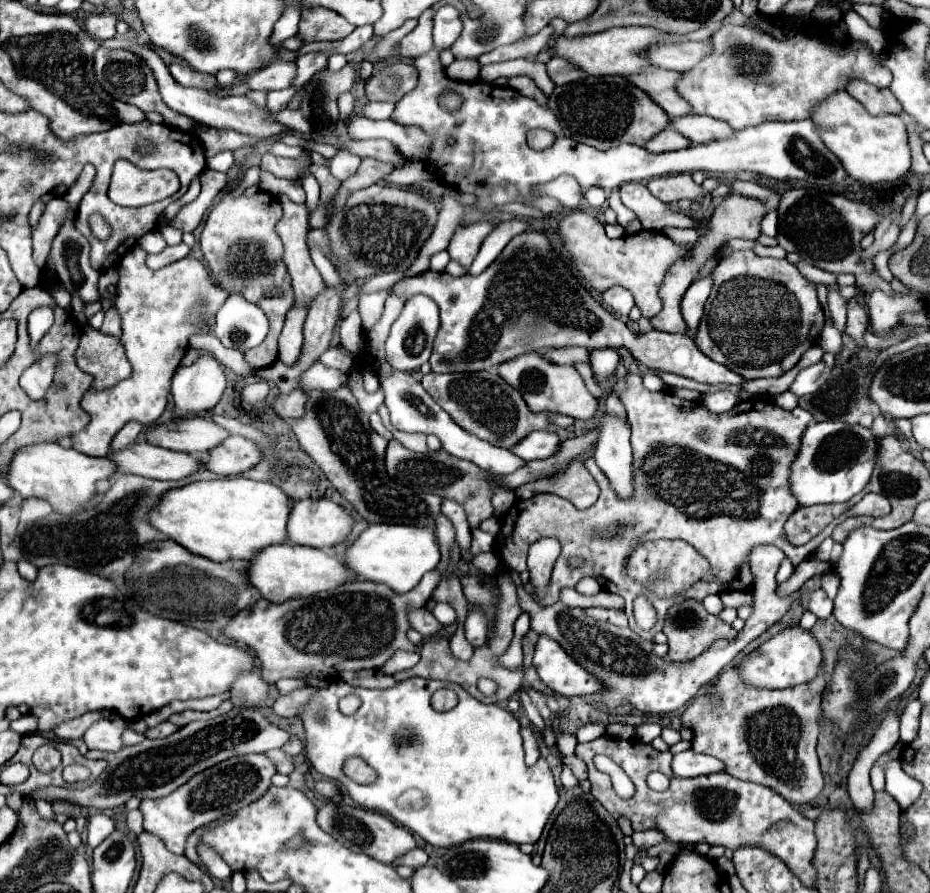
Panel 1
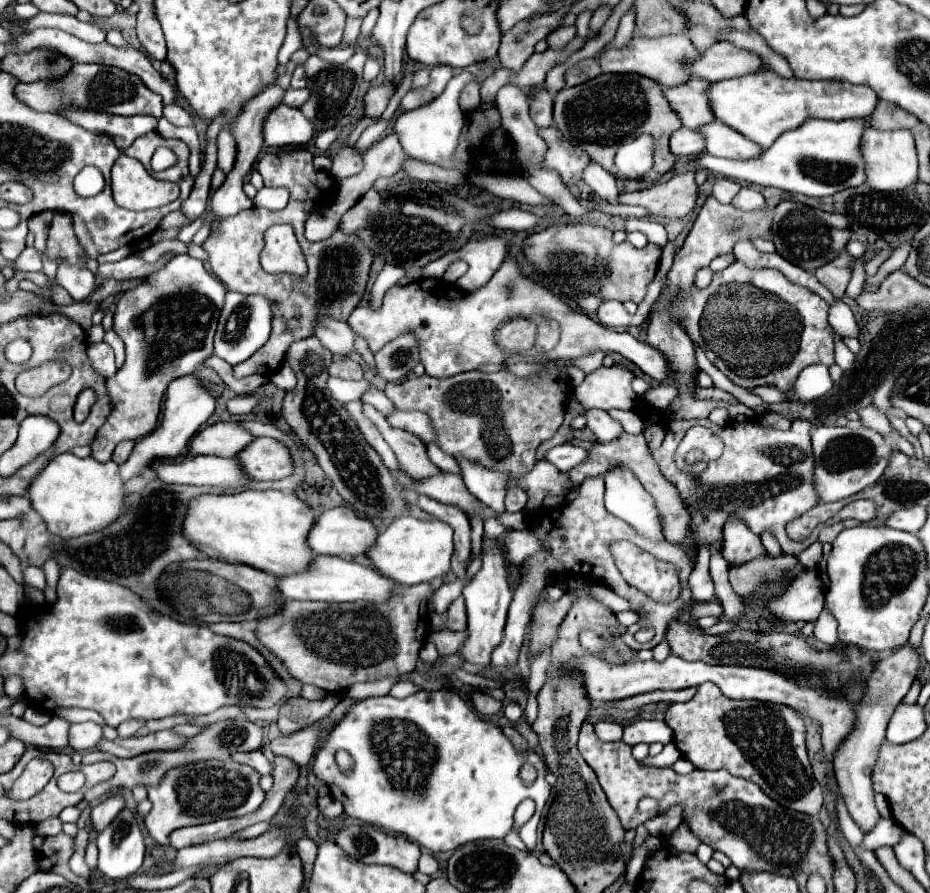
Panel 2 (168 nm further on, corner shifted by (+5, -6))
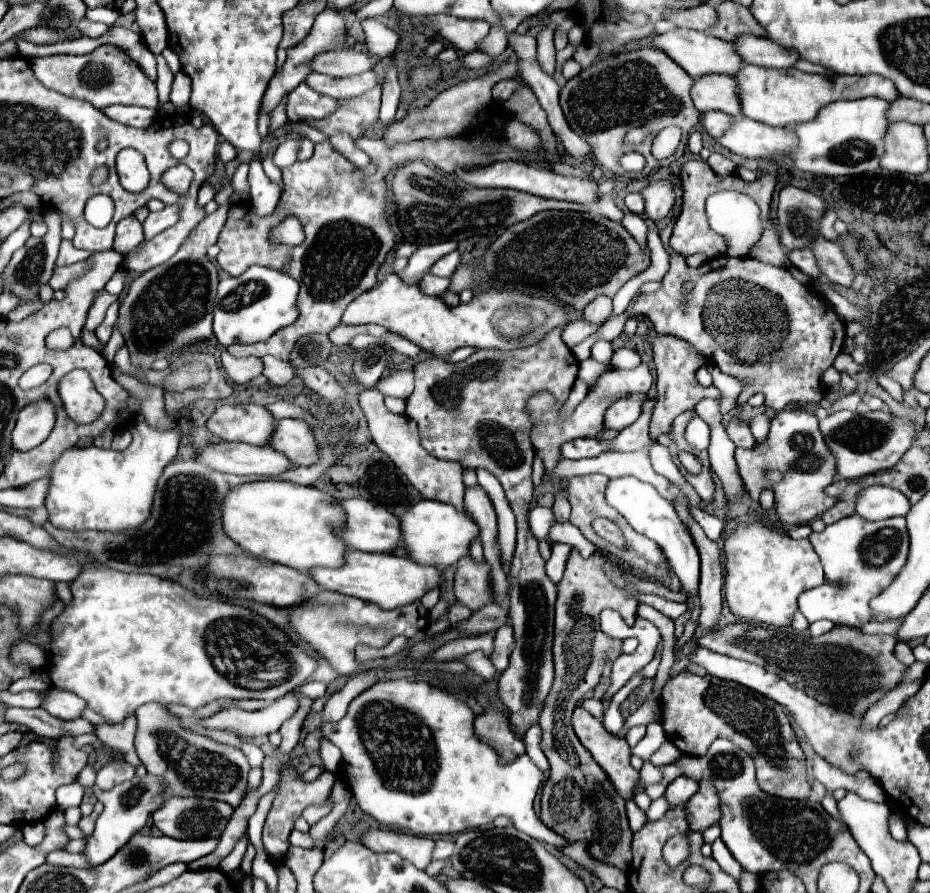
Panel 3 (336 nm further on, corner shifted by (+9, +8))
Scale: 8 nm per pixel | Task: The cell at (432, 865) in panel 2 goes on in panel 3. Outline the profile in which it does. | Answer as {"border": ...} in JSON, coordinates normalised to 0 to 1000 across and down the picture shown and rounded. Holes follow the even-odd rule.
{"border":[[[472,940],[470,946],[468,946],[466,962],[483,962],[483,960],[487,957],[487,951],[489,951],[489,944],[487,944],[487,942],[476,942],[476,940]]]}

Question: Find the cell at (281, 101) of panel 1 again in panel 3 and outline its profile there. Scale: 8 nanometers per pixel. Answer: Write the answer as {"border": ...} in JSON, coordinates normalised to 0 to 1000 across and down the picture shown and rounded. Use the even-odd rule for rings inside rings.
{"border":[[[392,80],[388,84],[382,86],[373,86],[373,88],[360,88],[354,84],[345,84],[345,82],[334,82],[334,86],[330,86],[330,95],[334,95],[339,102],[360,109],[360,111],[371,111],[371,109],[386,109],[395,102],[399,102],[401,97],[408,95],[408,86],[403,80]]]}

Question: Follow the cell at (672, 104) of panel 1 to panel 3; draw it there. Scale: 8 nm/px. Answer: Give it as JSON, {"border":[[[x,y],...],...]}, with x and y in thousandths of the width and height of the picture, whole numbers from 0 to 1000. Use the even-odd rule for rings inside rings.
{"border":[[[782,84],[752,86],[743,100],[743,109],[754,127],[769,122],[784,127],[788,131],[799,129],[790,86],[782,86]]]}

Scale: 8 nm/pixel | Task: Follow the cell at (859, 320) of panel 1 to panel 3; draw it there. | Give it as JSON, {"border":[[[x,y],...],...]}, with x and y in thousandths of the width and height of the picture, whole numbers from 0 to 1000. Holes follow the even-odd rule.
{"border":[[[889,234],[887,236],[887,241],[885,241],[885,245],[883,245],[883,261],[891,268],[891,270],[900,270],[900,259],[896,256],[896,250],[898,250],[898,245],[900,245],[900,241],[898,241],[898,236],[896,234]]]}

